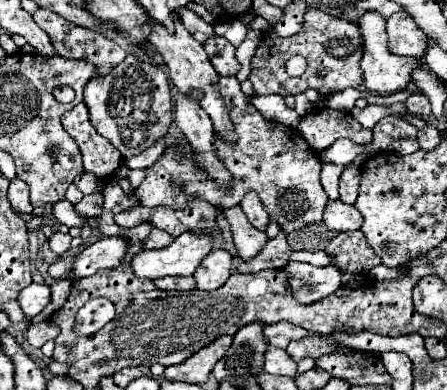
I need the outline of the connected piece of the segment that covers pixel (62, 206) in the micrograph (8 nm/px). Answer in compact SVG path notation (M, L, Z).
M68 200L56 202L56 204L52 206L52 214L54 214L54 218L56 218L60 224L66 224L68 228L72 228L72 226L80 228L82 224L86 224L86 220L76 214L74 206L72 206Z

